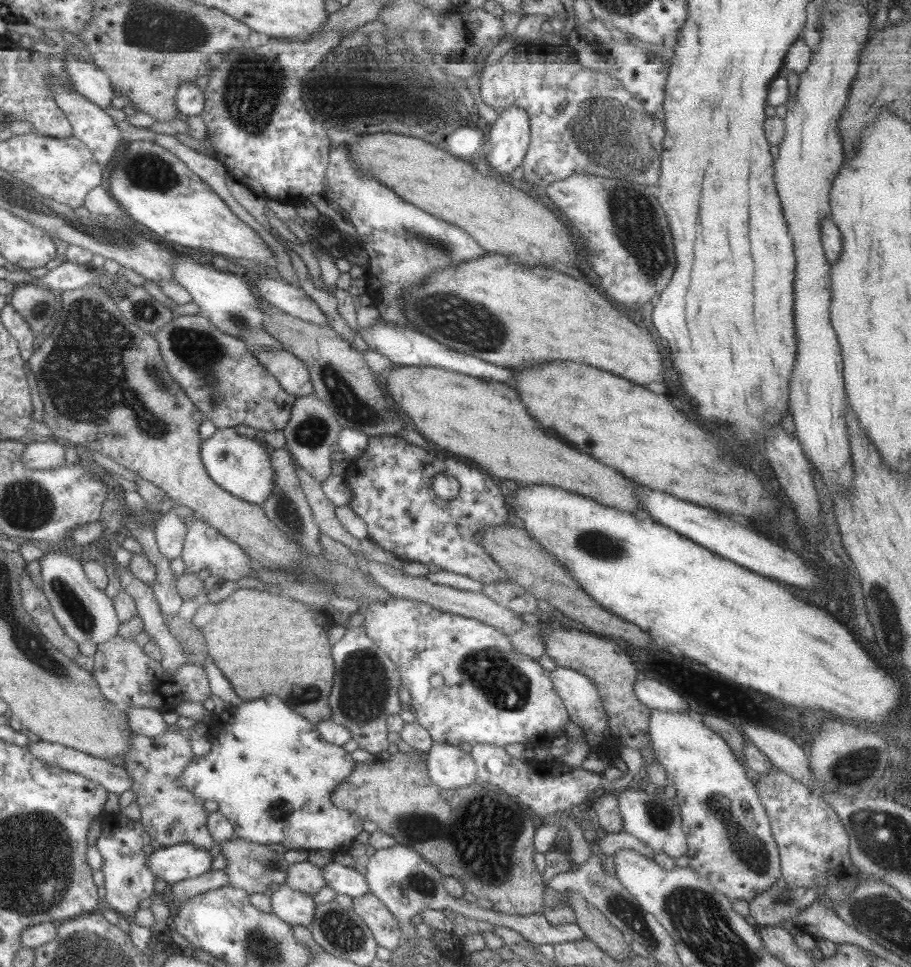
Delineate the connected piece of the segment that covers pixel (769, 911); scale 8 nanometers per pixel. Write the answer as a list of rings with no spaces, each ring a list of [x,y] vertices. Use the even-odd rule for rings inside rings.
[[[779,878],[769,890],[761,892],[748,902],[749,915],[756,922],[756,927],[760,925],[779,925],[781,927],[781,921],[792,920],[802,908],[817,900],[816,896],[817,892],[812,888],[788,888],[788,884]]]

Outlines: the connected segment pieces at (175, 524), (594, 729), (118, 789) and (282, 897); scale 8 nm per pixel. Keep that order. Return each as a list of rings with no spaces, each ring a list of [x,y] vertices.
[[[174,508],[165,513],[154,526],[157,550],[169,561],[180,556],[185,540],[185,525],[175,514]]]
[[[557,666],[548,672],[551,684],[564,702],[569,720],[583,732],[599,737],[611,737],[606,716],[595,685],[580,672]]]
[[[40,740],[31,744],[30,751],[47,764],[56,764],[59,770],[80,773],[97,784],[104,785],[111,794],[121,794],[130,788],[132,780],[123,767],[109,763],[61,744]]]
[[[286,884],[279,885],[277,890],[268,895],[270,912],[277,918],[285,921],[289,927],[297,924],[308,927],[316,907],[313,903],[313,895],[291,890]]]

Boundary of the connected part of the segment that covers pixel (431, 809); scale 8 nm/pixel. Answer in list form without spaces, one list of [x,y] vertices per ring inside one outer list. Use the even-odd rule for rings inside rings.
[[[397,751],[397,754],[384,759],[383,761],[372,761],[369,763],[356,762],[354,764],[353,770],[349,773],[349,776],[342,780],[330,794],[330,801],[340,809],[345,809],[346,811],[352,812],[357,815],[361,820],[370,820],[376,824],[376,828],[383,831],[385,834],[391,836],[395,839],[395,842],[400,845],[412,848],[415,852],[420,853],[420,855],[427,861],[430,862],[441,874],[442,876],[451,876],[456,878],[462,885],[465,891],[474,894],[476,898],[482,898],[483,900],[491,901],[491,909],[497,912],[503,912],[507,914],[518,914],[518,915],[529,915],[529,914],[542,914],[545,910],[545,905],[543,902],[544,890],[546,889],[546,884],[543,883],[541,879],[541,873],[535,868],[535,863],[533,863],[533,837],[534,837],[534,827],[531,822],[532,814],[530,814],[522,805],[520,805],[513,797],[500,792],[499,790],[493,790],[492,787],[483,784],[478,784],[475,781],[469,786],[465,786],[465,796],[463,796],[463,808],[451,808],[453,806],[453,798],[457,798],[459,794],[457,792],[449,792],[449,790],[441,790],[437,788],[430,780],[427,774],[427,769],[425,766],[424,758],[418,754],[418,752],[401,753]],[[479,798],[479,822],[473,822],[473,816],[475,816],[475,802]]]

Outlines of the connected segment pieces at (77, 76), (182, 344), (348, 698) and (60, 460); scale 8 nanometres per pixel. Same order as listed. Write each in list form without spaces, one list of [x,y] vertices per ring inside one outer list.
[[[67,54],[64,59],[64,71],[69,75],[72,82],[72,88],[78,92],[83,98],[96,104],[101,110],[105,110],[105,106],[111,105],[111,99],[116,95],[111,88],[108,76],[99,70],[93,63],[84,62],[78,59],[78,56]]]
[[[183,314],[171,317],[159,330],[151,334],[158,342],[160,355],[168,373],[202,412],[205,420],[210,420],[216,428],[229,428],[242,424],[254,430],[271,432],[281,430],[289,420],[289,411],[295,396],[285,392],[258,362],[248,346],[241,340],[221,332],[203,314]]]
[[[362,626],[345,629],[344,635],[332,645],[330,657],[335,667],[328,695],[330,719],[349,730],[351,740],[361,750],[371,754],[383,752],[389,746],[386,720],[389,715],[397,715],[401,710],[397,697],[400,688],[397,667],[365,634]]]
[[[34,438],[27,442],[27,450],[23,452],[21,461],[36,470],[53,469],[64,465],[66,448],[64,443],[56,439]]]

